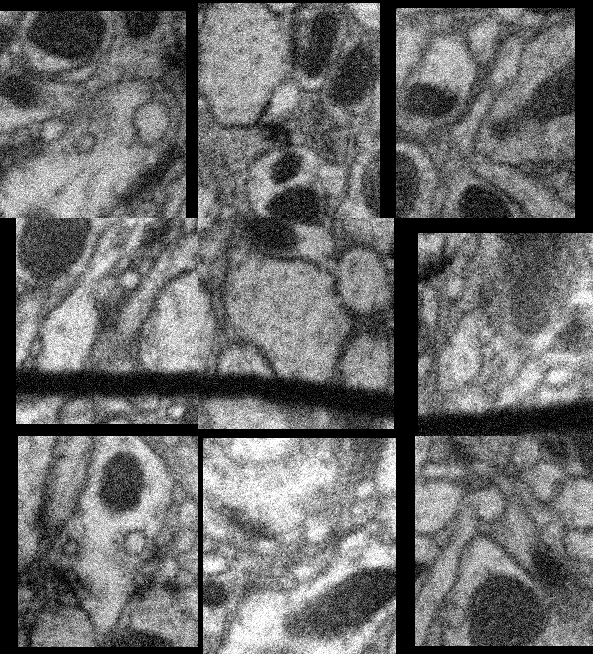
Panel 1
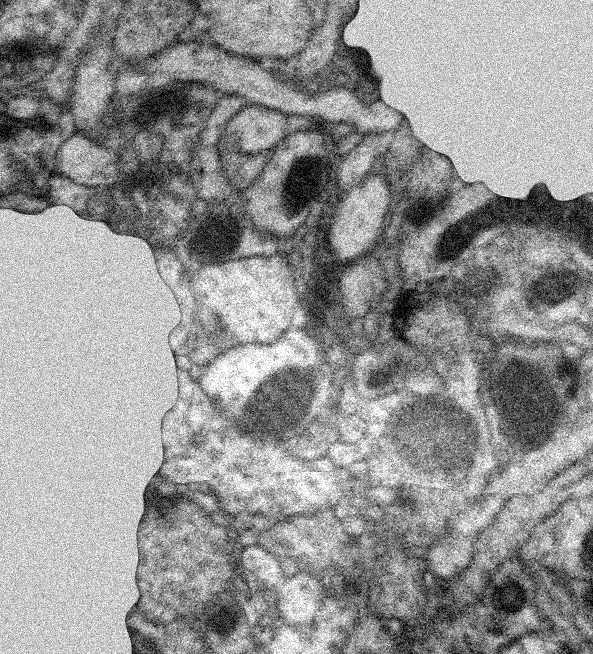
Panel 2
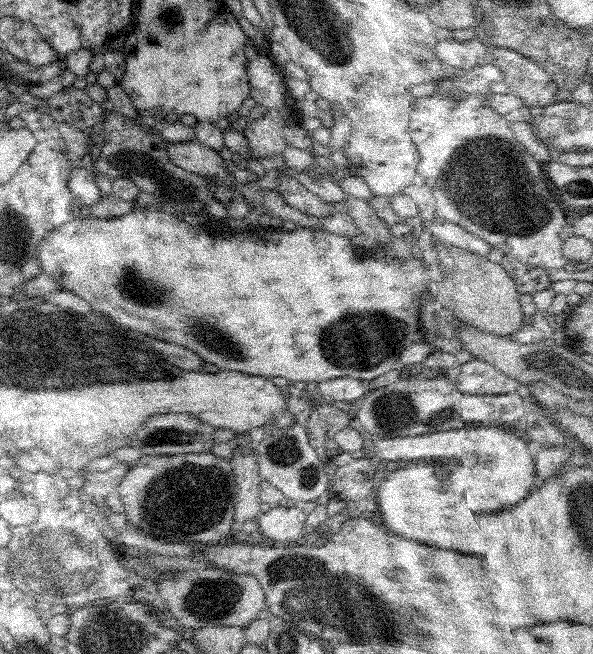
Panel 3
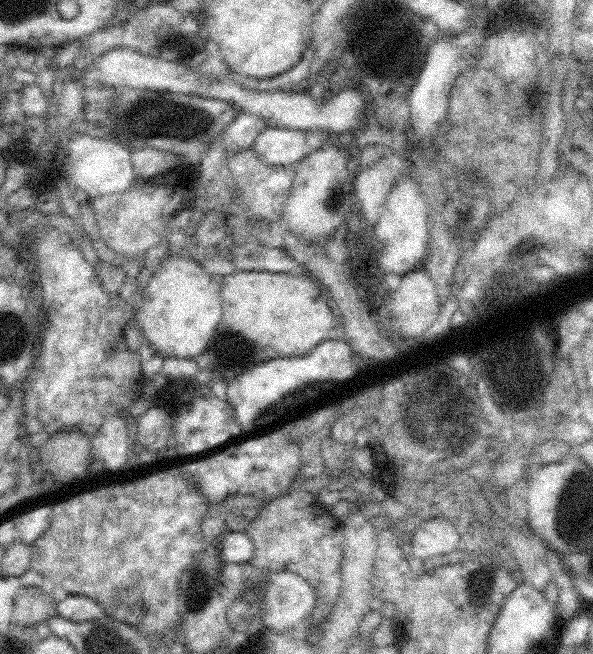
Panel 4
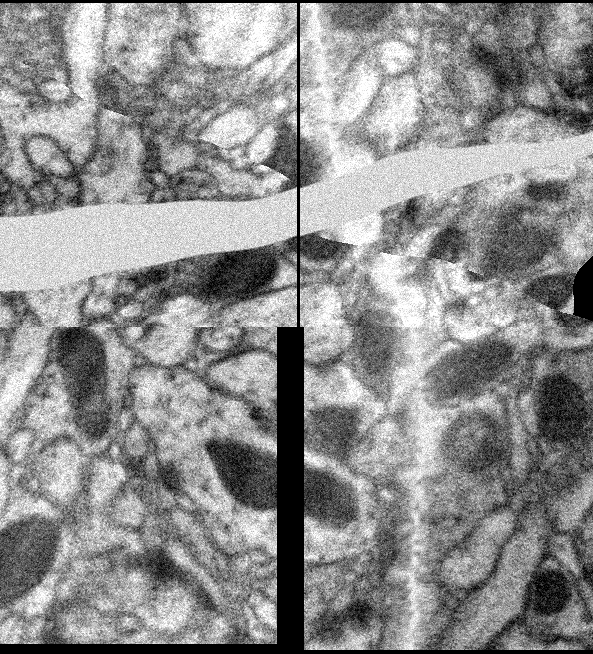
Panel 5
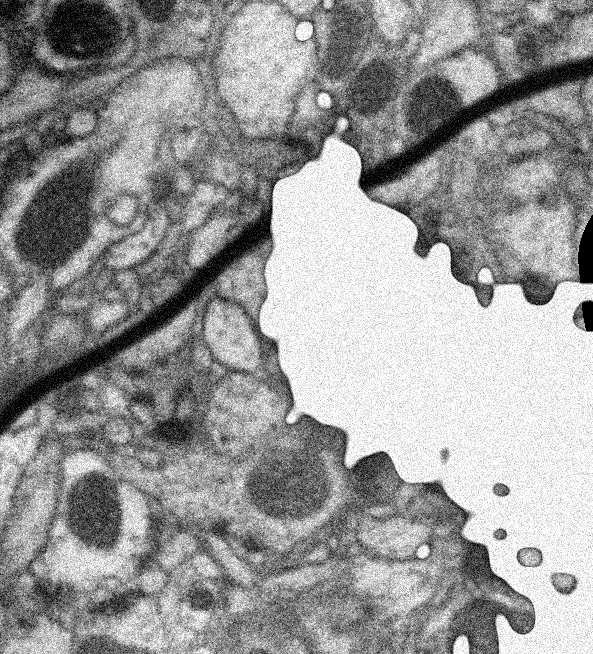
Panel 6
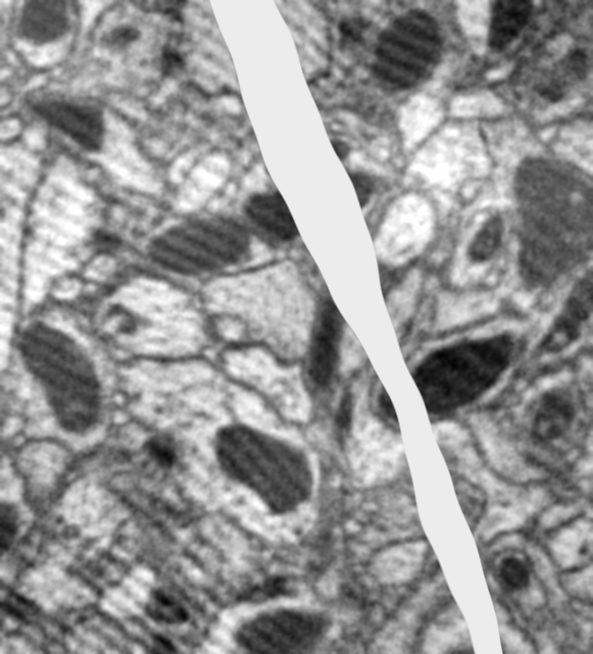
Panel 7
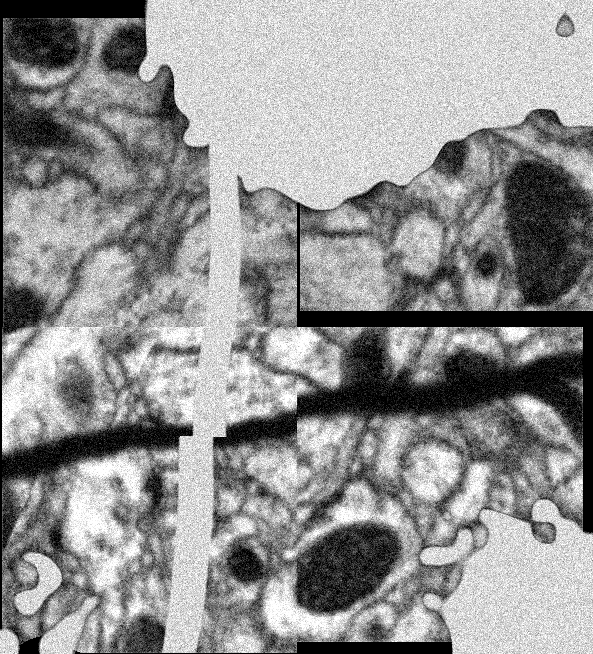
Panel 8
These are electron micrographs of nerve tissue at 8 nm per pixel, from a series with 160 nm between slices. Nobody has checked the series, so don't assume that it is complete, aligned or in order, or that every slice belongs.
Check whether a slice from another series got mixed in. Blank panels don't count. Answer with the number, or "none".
3

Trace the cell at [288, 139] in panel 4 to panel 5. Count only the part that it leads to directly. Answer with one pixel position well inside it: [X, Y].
[238, 126]

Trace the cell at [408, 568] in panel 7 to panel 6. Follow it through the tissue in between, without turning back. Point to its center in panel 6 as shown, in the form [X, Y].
[397, 538]

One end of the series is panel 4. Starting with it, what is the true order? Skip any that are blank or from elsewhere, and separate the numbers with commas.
4, 2, 5, 7, 8, 1, 6

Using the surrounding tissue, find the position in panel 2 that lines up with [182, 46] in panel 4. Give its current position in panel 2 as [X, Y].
[169, 28]

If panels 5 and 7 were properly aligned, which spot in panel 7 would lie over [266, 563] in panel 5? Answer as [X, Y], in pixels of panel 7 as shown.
[221, 531]

